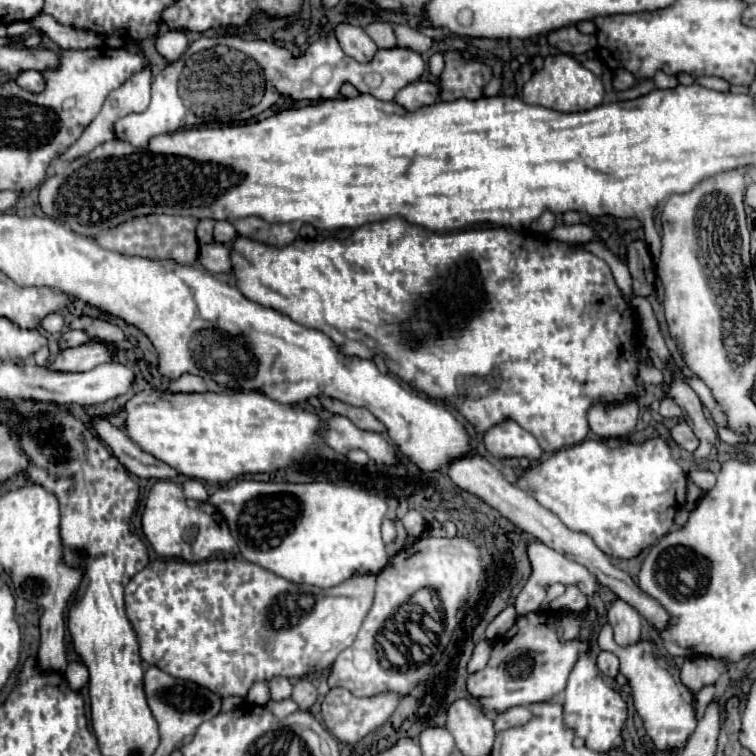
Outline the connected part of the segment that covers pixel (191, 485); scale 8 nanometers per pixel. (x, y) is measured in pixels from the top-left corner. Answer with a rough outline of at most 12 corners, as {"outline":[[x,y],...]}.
{"outline":[[199,480],[183,484],[185,496],[197,502],[209,498],[205,486]]}

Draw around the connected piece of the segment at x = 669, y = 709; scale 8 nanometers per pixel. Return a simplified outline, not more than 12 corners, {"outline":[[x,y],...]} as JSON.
{"outline":[[601,626],[659,750],[683,748],[697,720],[677,670],[639,640],[619,646]]}

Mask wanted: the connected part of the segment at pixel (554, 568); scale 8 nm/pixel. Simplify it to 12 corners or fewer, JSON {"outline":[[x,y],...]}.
{"outline":[[527,544],[531,576],[515,600],[517,614],[535,612],[555,582],[585,594],[599,586],[585,566]]}

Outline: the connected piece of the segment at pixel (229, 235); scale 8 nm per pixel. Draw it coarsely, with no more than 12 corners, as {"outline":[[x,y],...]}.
{"outline":[[217,222],[213,240],[229,244],[237,236],[231,222]]}

